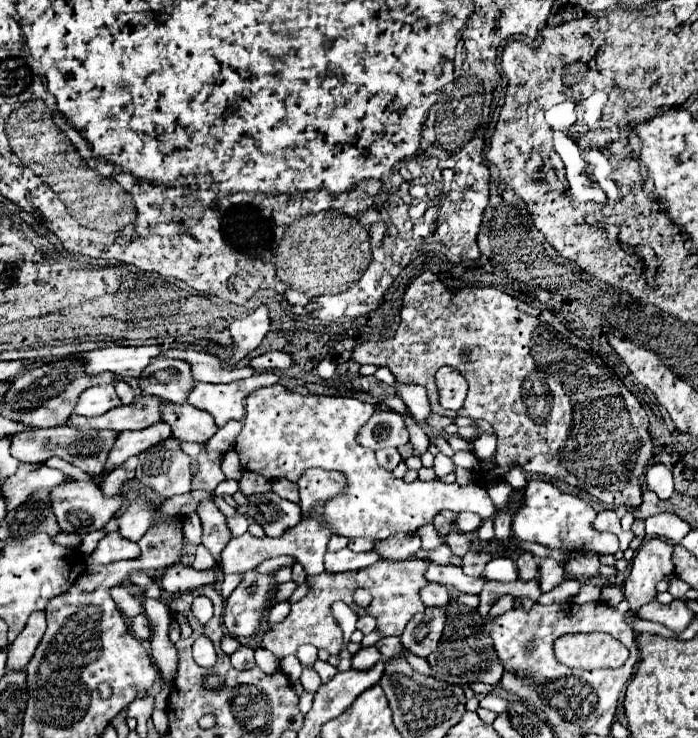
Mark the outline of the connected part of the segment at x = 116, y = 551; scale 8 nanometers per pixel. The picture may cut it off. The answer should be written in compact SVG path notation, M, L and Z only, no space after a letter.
M107 533L97 549L85 559L87 565L95 565L95 563L113 563L113 561L121 561L121 559L129 559L129 553L133 553L133 549L129 547L129 541L125 541L119 533Z

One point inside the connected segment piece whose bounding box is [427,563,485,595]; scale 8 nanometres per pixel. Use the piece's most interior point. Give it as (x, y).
(453, 577)

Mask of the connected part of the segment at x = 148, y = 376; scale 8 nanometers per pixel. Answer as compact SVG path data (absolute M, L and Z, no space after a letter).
M157 359L139 375L143 395L159 397L171 403L185 403L193 389L191 367L179 359Z

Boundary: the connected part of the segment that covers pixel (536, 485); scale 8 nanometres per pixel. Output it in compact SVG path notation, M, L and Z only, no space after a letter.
M531 481L525 489L525 503L513 517L513 535L519 541L537 541L549 549L565 551L593 551L603 553L603 549L619 549L619 539L613 533L599 533L593 529L597 511L581 501L579 497L561 493L555 485L547 481Z

